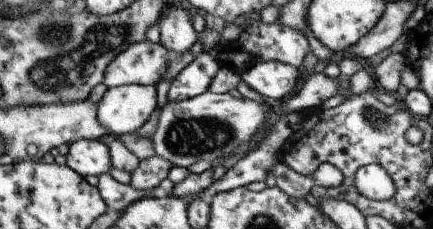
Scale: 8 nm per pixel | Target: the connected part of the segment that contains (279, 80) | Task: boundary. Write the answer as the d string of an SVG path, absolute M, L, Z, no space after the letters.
M258 62L240 74L250 89L275 103L296 90L299 77L299 68L282 62Z

